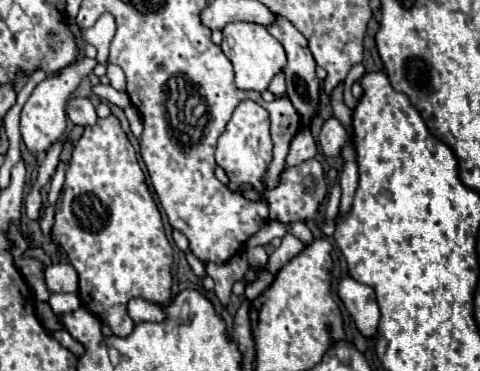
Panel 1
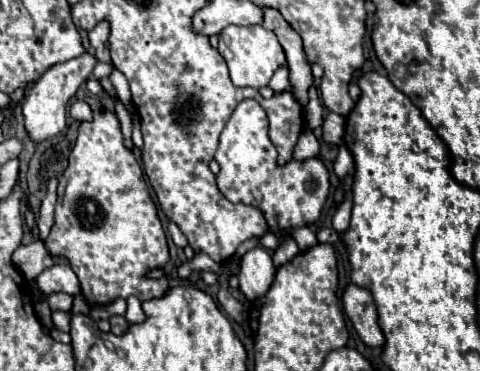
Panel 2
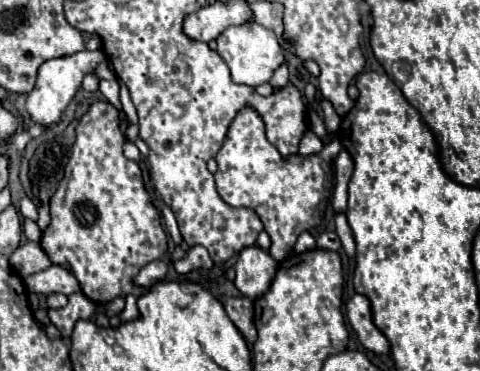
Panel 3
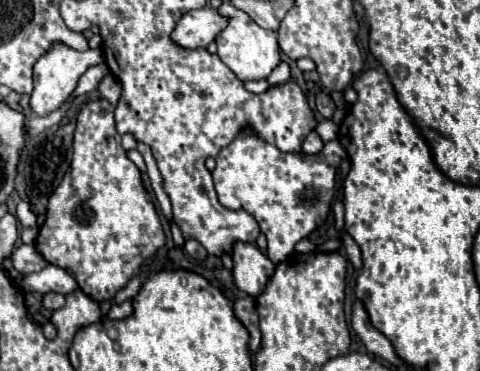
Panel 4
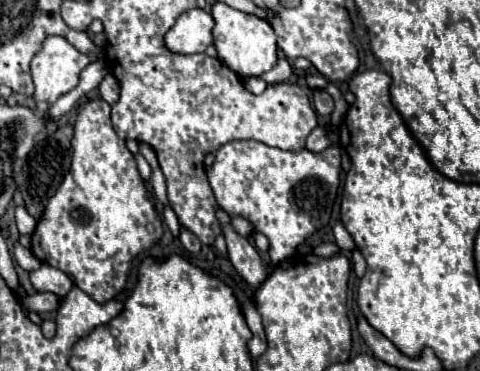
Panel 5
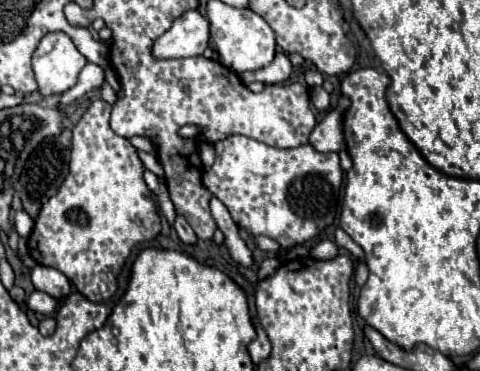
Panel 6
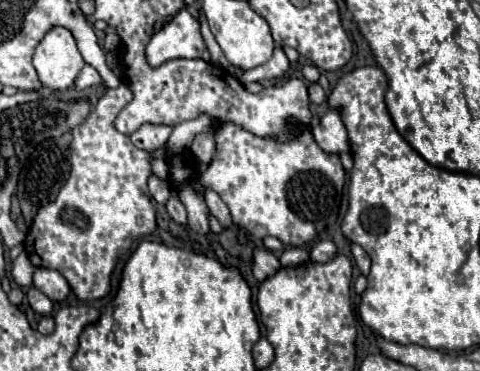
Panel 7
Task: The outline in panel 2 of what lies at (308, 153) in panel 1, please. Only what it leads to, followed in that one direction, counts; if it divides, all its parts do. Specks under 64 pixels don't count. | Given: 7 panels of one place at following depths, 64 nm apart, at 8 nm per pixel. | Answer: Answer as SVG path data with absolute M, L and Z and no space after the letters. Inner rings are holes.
M302 130L302 134L298 136L298 142L294 146L294 154L292 154L292 160L306 160L306 158L314 158L318 156L318 150L320 150L320 144L316 140L316 136L312 134L312 130Z

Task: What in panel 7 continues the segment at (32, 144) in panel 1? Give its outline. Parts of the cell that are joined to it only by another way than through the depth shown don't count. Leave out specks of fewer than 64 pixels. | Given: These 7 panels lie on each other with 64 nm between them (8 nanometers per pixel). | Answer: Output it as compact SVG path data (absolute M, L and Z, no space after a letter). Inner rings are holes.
M52 28L34 52L38 80L48 90L70 88L84 64L86 62L76 48L76 40L66 28Z

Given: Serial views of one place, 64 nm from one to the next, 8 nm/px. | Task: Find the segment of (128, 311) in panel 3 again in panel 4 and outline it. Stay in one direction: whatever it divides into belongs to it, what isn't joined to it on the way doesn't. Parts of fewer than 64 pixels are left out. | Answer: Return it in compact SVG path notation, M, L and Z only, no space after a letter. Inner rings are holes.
M126 300L122 304L112 304L112 310L108 312L108 318L112 320L122 320L132 314L132 300Z

